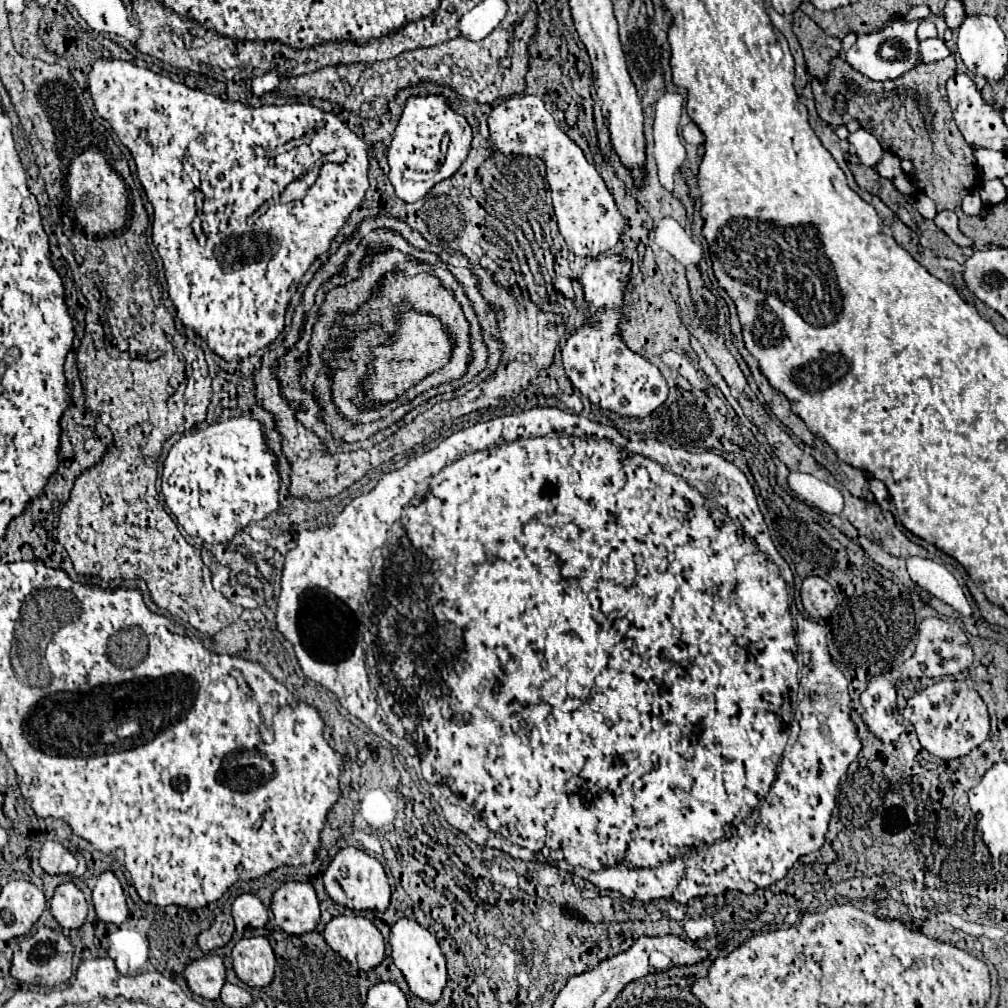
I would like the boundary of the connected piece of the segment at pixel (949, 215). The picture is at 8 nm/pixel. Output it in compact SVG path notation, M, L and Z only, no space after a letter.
M944 210L944 212L938 212L938 216L934 218L934 224L946 232L958 246L970 246L974 250L992 250L992 248L1002 248L1002 246L994 246L994 244L988 244L988 246L976 246L970 238L966 238L962 232L958 232L958 216L950 210Z

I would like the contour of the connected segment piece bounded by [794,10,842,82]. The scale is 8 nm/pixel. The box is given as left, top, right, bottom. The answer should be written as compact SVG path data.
M802 10L794 12L794 34L804 50L808 72L816 80L824 82L830 72L830 60L842 52L842 40L824 34L824 30Z

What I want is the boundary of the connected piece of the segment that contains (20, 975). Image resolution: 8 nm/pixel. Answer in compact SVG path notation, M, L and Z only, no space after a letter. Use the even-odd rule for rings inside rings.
M42 926L34 934L18 938L18 948L14 952L10 972L18 982L26 982L26 984L36 984L36 982L40 986L64 984L72 976L72 956L74 956L72 938L62 930L52 930Z

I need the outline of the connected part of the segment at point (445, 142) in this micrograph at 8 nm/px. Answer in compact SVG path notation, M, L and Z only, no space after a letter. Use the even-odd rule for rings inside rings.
M416 96L404 106L404 114L394 130L392 144L387 150L390 167L388 178L396 196L404 202L422 200L438 182L458 172L470 150L472 130L464 116L456 114L444 96Z

